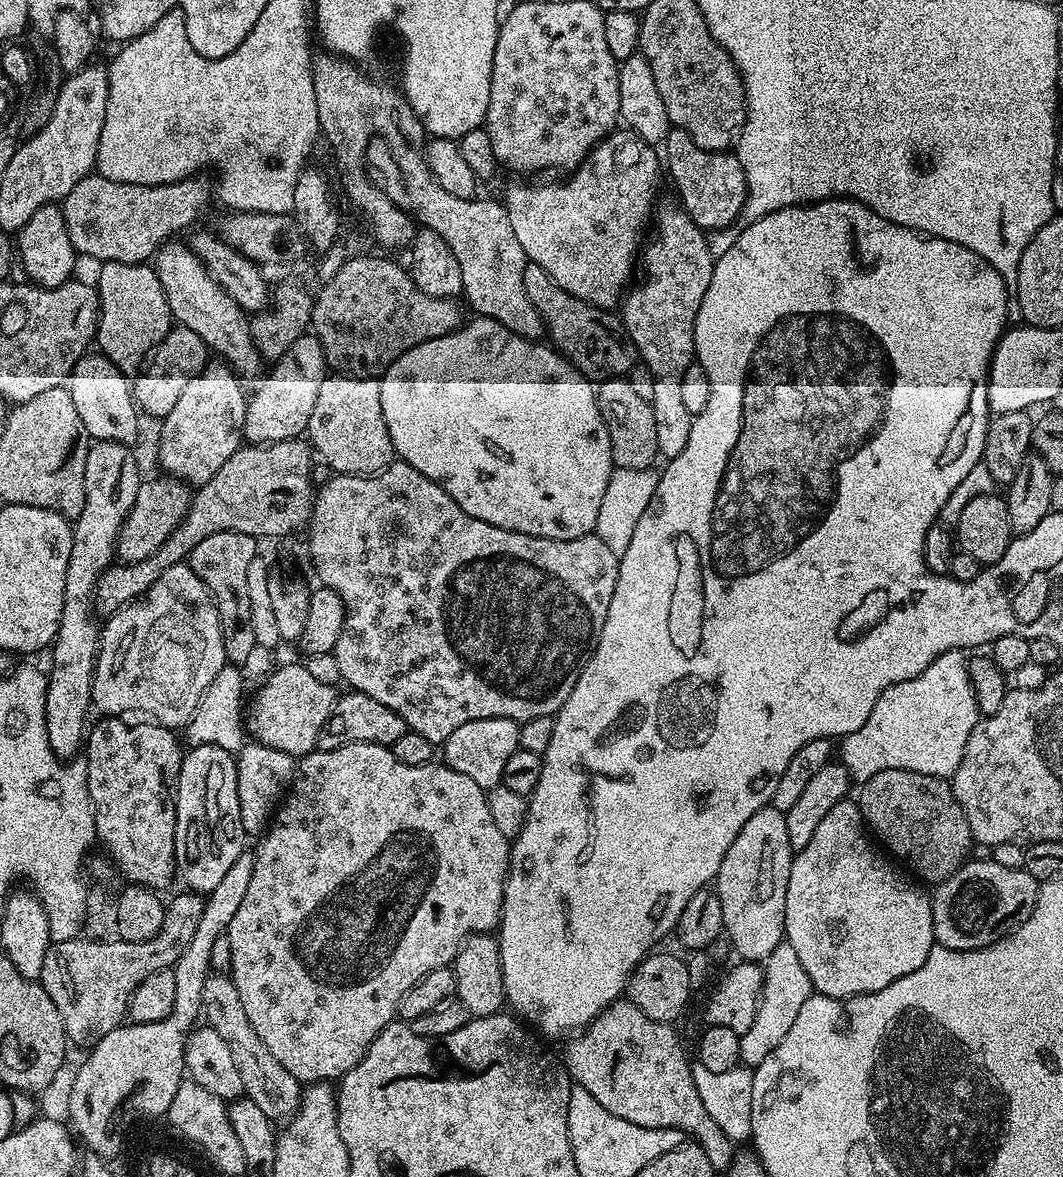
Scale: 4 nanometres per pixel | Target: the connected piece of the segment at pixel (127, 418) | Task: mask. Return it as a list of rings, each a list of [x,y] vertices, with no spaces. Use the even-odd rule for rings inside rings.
[[[89,351],[74,366],[67,378],[66,387],[70,398],[74,398],[78,418],[82,418],[82,426],[93,441],[113,440],[119,444],[135,445],[142,416],[132,396],[129,377],[118,370],[110,358],[100,355],[99,351]]]

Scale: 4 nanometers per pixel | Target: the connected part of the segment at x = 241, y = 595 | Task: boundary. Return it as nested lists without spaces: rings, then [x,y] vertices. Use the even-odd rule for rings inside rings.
[[[237,532],[210,534],[210,538],[202,538],[202,542],[194,546],[186,561],[188,567],[194,570],[194,574],[202,578],[202,582],[212,592],[212,598],[216,601],[216,609],[224,633],[224,659],[229,665],[244,666],[244,663],[251,658],[252,651],[257,651],[258,648],[254,638],[254,622],[250,620],[250,594],[246,591],[246,570],[250,570],[250,562],[258,555],[256,544],[258,544],[257,537],[250,534]]]

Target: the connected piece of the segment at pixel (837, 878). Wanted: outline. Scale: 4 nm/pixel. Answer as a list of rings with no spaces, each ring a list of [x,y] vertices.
[[[852,798],[837,802],[834,810],[818,822],[810,843],[793,855],[790,882],[786,886],[784,940],[794,946],[794,954],[798,954],[802,970],[810,974],[812,987],[819,995],[838,998],[843,1002],[849,996],[886,990],[890,982],[898,982],[898,978],[914,974],[914,970],[926,962],[926,954],[930,954],[936,944],[932,901],[927,895],[923,896],[903,874],[870,839],[859,803]]]

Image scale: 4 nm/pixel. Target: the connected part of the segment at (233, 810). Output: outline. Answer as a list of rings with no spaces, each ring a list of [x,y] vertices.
[[[198,745],[189,747],[183,753],[180,761],[180,773],[176,779],[176,870],[179,879],[184,879],[189,889],[194,893],[207,894],[214,890],[214,886],[218,886],[218,881],[230,871],[230,866],[234,866],[234,861],[238,858],[238,854],[246,851],[246,835],[242,828],[242,815],[239,809],[238,800],[238,774],[236,773],[237,757],[226,749],[219,748],[216,745]]]

